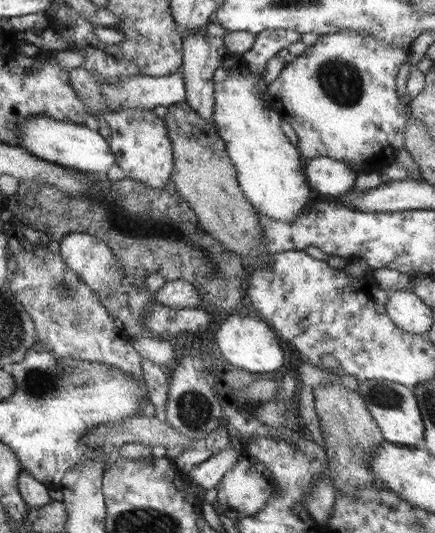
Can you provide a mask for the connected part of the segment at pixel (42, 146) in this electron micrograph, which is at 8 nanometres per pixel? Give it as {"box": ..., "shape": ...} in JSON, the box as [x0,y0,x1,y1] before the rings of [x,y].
{"box":[17,115,115,177],"shape":[[[38,115],[29,121],[21,121],[17,128],[17,137],[19,137],[19,146],[23,146],[31,154],[65,168],[79,170],[79,172],[89,172],[89,174],[105,177],[109,168],[115,164],[115,157],[109,149],[109,143],[93,125],[61,122]]]}

